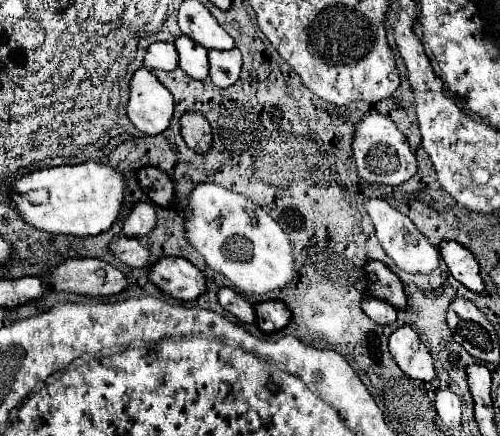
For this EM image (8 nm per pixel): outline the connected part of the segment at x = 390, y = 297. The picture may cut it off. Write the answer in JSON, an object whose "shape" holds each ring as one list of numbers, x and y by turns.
{"shape":[[369,260,369,264,365,264,363,268,365,272,375,272,379,276,379,292,371,292,371,296,387,300,395,308,405,308,405,292,401,288,401,280,397,280,397,276,393,276,393,272,385,264]]}

